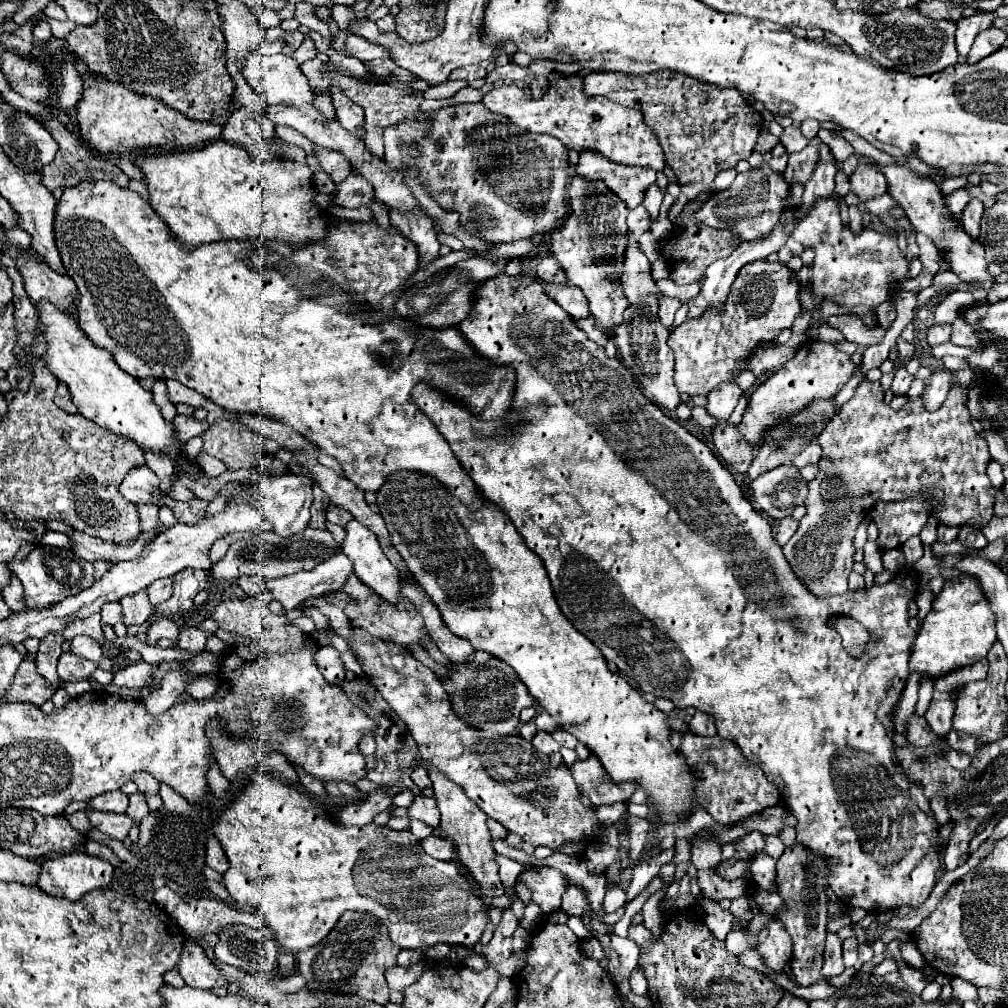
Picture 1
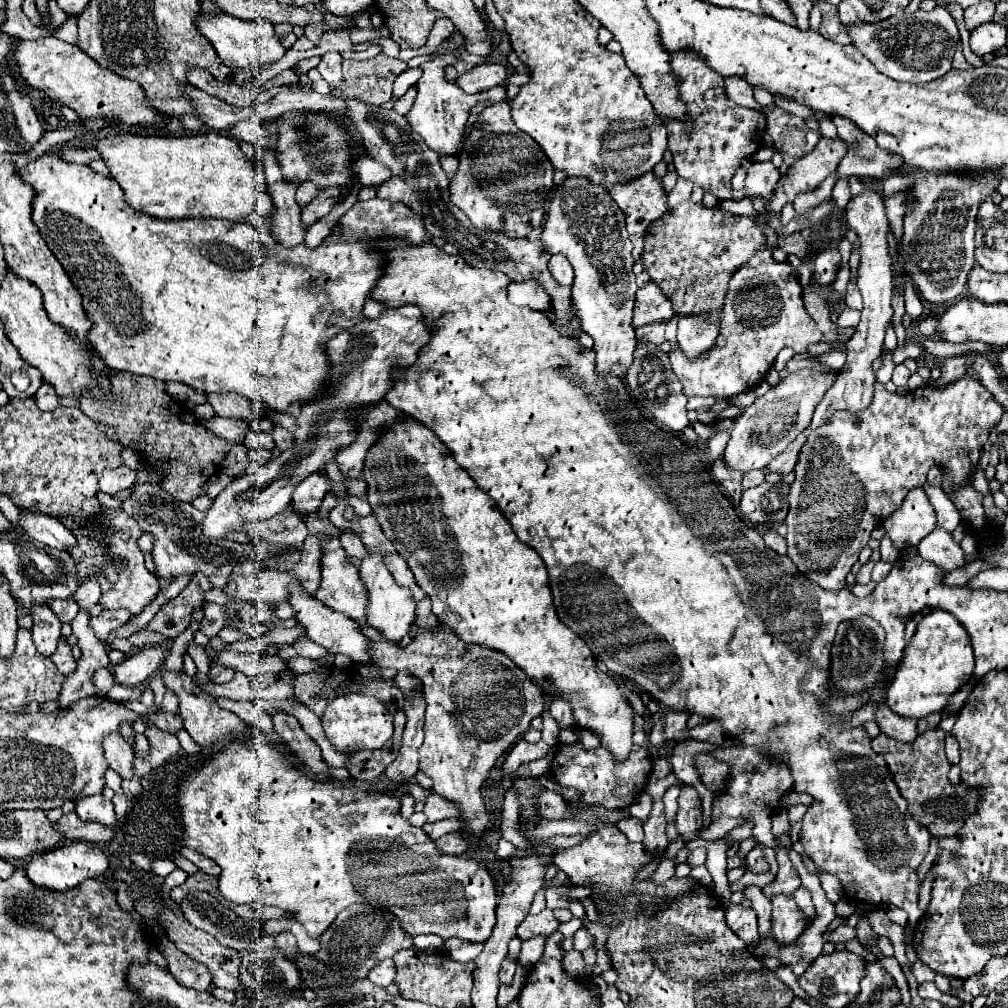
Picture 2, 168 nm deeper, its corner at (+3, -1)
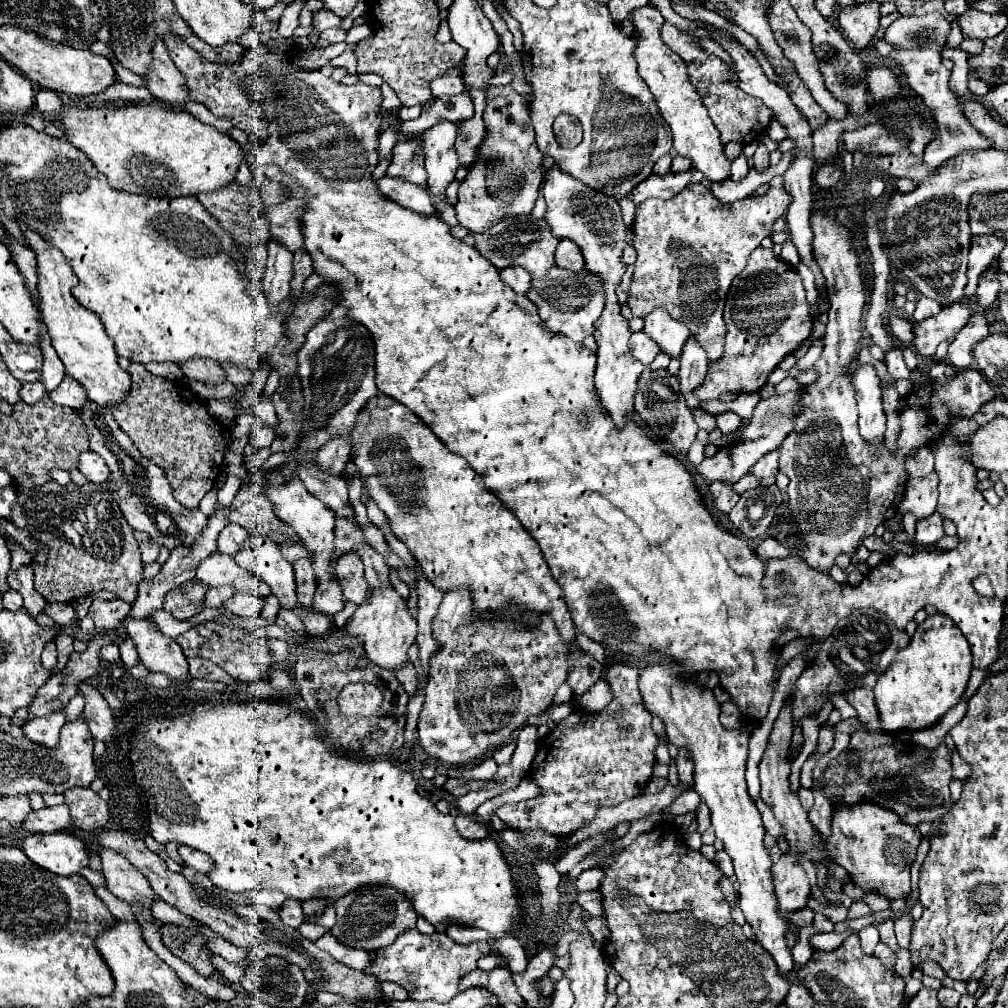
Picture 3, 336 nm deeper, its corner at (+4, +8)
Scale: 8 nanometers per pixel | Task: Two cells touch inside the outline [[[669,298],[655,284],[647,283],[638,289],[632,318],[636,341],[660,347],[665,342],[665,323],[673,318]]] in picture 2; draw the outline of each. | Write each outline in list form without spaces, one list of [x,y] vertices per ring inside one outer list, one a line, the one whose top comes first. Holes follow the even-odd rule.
[[[649,282],[638,289],[632,318],[635,329],[648,324],[669,322],[673,314],[675,312],[669,298],[655,284]]]
[[[654,323],[636,328],[636,341],[639,344],[648,343],[660,347],[665,342],[665,323]]]

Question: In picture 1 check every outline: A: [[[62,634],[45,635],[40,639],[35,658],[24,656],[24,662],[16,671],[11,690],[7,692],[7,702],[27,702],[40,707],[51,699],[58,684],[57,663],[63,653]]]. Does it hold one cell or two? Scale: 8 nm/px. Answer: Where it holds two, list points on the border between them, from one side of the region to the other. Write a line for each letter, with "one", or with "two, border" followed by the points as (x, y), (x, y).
A: two, border (35, 658), (36, 672), (55, 689)

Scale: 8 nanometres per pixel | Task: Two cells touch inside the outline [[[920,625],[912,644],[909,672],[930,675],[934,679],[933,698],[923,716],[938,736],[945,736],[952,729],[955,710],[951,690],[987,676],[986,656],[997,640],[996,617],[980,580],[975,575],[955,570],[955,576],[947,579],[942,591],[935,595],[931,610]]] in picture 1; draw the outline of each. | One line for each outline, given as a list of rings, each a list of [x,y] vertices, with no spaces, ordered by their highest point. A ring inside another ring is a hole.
[[[959,570],[944,582],[942,591],[935,595],[931,610],[920,625],[912,644],[909,672],[930,675],[933,679],[985,659],[997,640],[996,617],[980,580]]]
[[[987,659],[976,660],[976,663],[953,669],[949,673],[933,680],[933,698],[928,710],[923,715],[928,726],[938,736],[945,736],[952,729],[952,719],[955,705],[950,694],[951,690],[964,684],[984,680],[987,676],[989,663]]]

